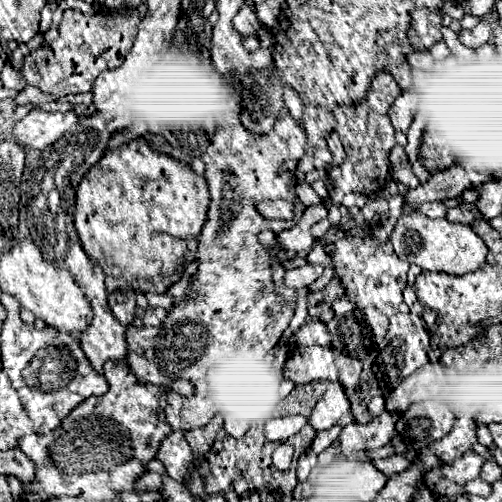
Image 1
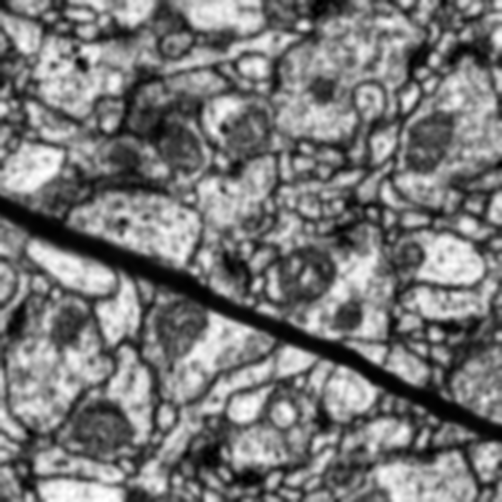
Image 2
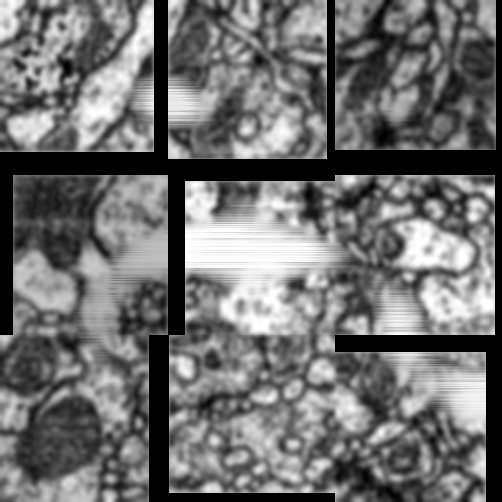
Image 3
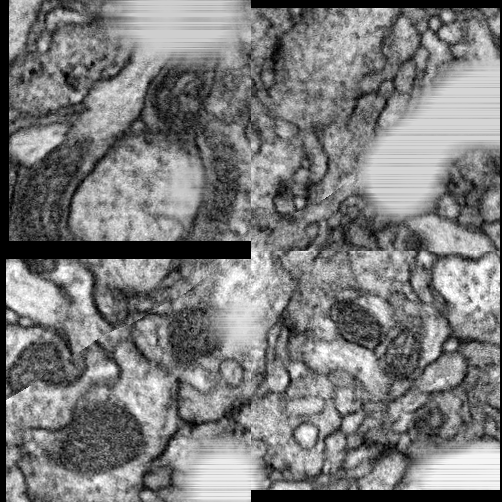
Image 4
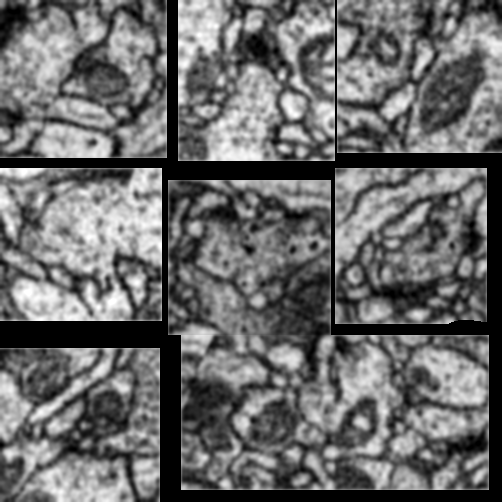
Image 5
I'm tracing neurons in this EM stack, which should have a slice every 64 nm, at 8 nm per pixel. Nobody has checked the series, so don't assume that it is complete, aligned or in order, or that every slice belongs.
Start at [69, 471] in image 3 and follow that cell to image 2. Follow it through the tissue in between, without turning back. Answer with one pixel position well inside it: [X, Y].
[120, 420]

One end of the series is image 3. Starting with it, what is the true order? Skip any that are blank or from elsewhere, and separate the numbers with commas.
3, 4, 1, 2, 5

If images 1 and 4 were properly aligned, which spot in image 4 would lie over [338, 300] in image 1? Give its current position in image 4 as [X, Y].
[335, 286]

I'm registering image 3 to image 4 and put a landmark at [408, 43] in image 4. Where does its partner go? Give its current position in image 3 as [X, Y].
[418, 8]

